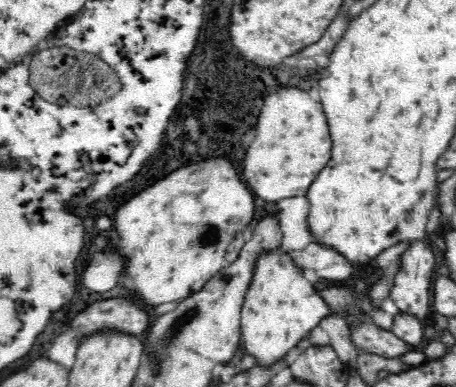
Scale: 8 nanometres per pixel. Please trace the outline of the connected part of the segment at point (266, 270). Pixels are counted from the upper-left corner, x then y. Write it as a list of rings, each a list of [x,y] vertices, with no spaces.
[[[278,246],[276,250],[258,252],[241,310],[245,352],[255,356],[259,364],[270,366],[286,357],[300,340],[308,338],[324,316],[334,315],[330,312],[332,310],[324,303],[316,287],[304,277],[302,268],[298,268],[288,250]]]

